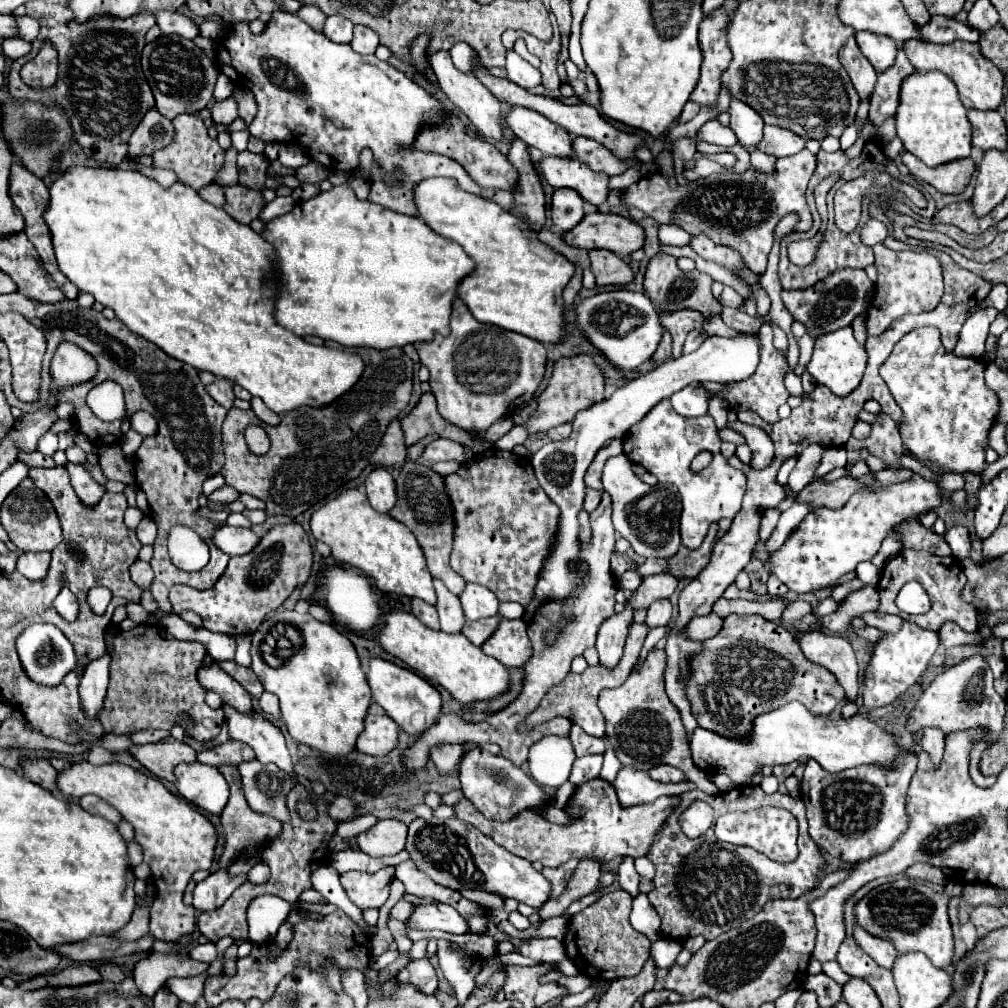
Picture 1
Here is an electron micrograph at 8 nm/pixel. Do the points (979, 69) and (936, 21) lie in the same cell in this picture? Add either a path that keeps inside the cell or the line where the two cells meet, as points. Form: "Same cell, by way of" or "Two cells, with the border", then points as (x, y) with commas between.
Two cells, with the border (924, 41), (929, 41), (933, 44), (952, 44), (957, 40), (962, 40), (968, 43), (978, 43)

